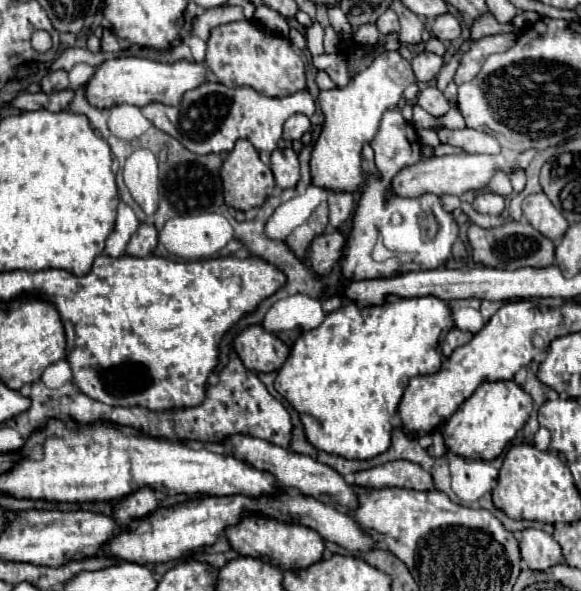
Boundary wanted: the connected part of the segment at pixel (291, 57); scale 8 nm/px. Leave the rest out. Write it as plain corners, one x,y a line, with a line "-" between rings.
247,19
231,21
211,29
205,65
225,87
247,85
267,97
287,97
305,89
305,65
291,49
289,39
269,33
267,29

